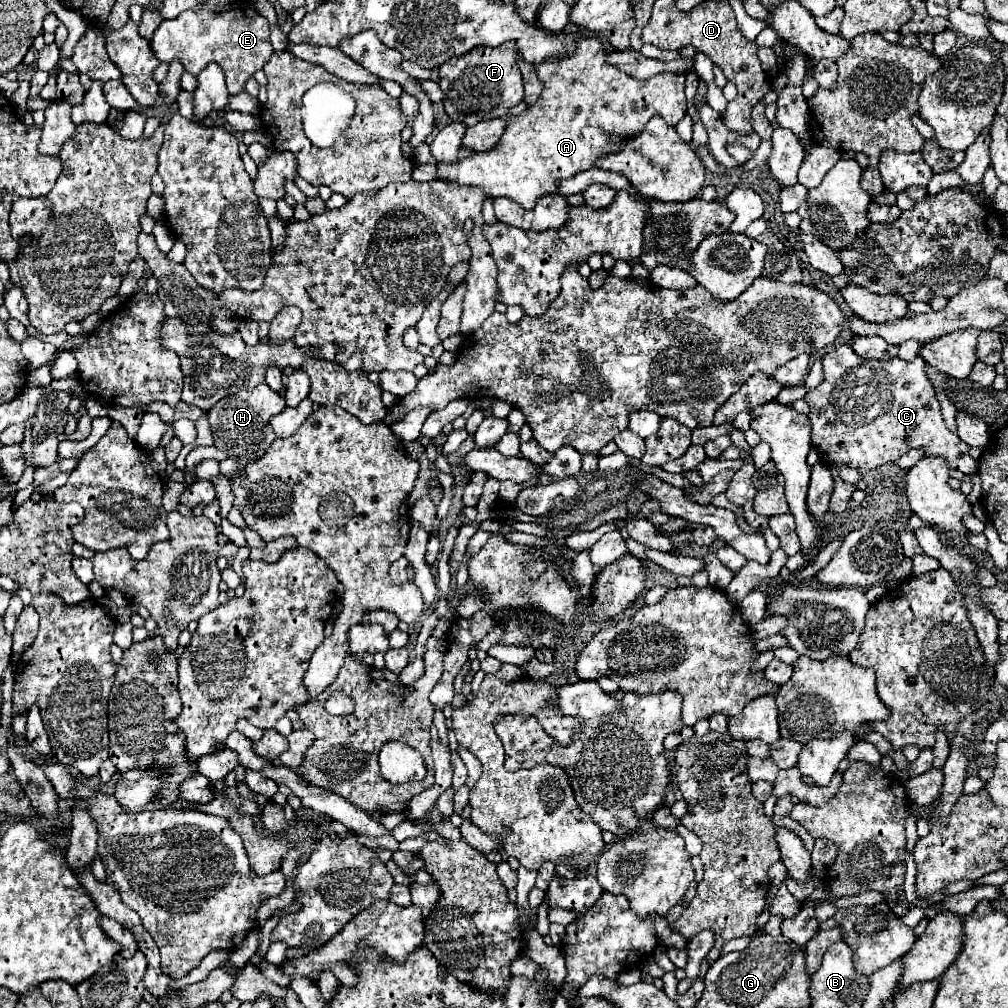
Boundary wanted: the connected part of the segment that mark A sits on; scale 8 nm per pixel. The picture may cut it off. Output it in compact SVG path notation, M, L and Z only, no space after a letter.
M584 38L578 42L578 48L568 58L554 58L552 62L538 64L538 78L544 80L544 90L538 98L538 102L526 112L514 116L500 142L486 152L468 152L462 160L456 160L452 164L438 162L436 164L436 176L446 182L456 182L460 186L474 186L480 188L484 194L498 198L510 198L524 206L526 210L534 208L536 200L544 194L556 192L556 182L562 178L570 178L582 170L592 168L594 160L598 156L610 154L618 150L618 142L622 138L628 138L630 134L638 134L638 130L644 128L644 124L654 116L660 114L668 126L676 126L684 114L686 114L686 96L684 96L684 76L682 74L658 74L656 78L648 80L636 80L618 70L616 66L610 66L606 62L608 52L604 50L602 42L598 38Z

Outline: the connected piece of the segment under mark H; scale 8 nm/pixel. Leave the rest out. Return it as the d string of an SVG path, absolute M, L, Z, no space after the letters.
M264 382L254 388L246 388L246 390L232 394L232 396L222 398L208 412L210 428L212 428L212 436L214 436L214 446L224 450L230 458L238 458L240 468L244 468L250 460L260 458L264 454L264 450L272 444L272 440L276 438L272 428L268 426L268 420L270 420L270 416L282 412L284 406L286 404L284 404L282 394L270 390L270 386L266 386Z

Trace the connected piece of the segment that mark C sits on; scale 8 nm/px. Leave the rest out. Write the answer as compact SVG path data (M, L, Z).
M845 345L824 354L824 380L806 394L806 402L810 404L812 444L830 466L834 478L830 511L842 513L848 509L849 500L857 489L838 476L838 464L870 470L886 462L896 462L910 448L926 448L926 454L946 458L950 466L960 472L978 470L978 462L968 454L968 446L944 426L936 390L924 372L926 362L920 354L916 356L918 358L912 362L904 362L898 356L886 362L866 360Z

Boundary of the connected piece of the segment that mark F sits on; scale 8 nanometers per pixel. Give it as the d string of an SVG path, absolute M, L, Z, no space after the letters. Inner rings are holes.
M514 42L498 48L476 48L462 58L450 58L440 72L440 88L444 92L444 110L452 120L462 120L466 126L474 126L482 120L502 118L508 110L522 102L522 74L518 68L518 46Z

